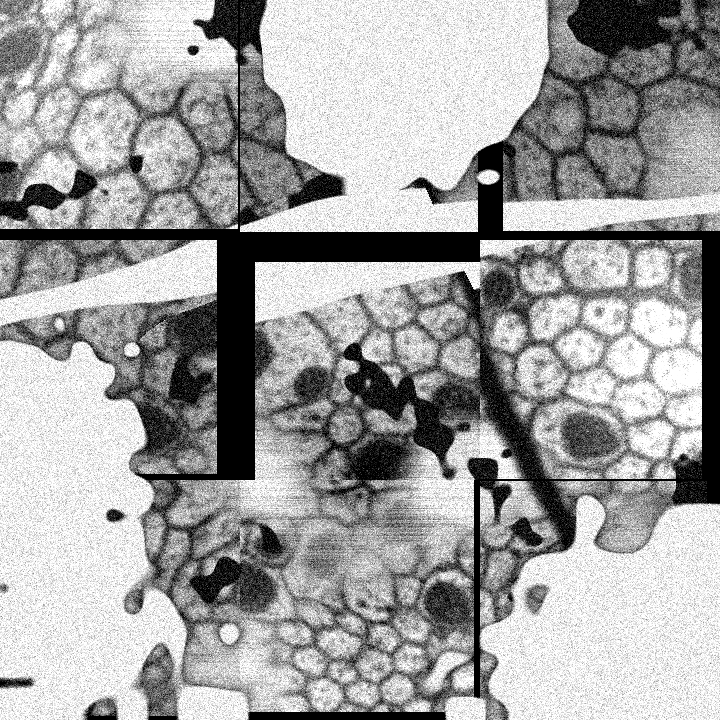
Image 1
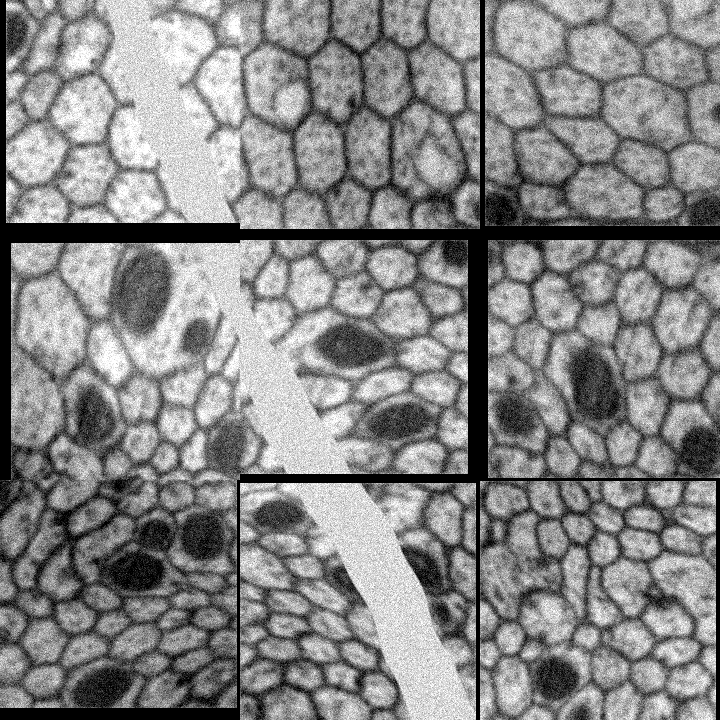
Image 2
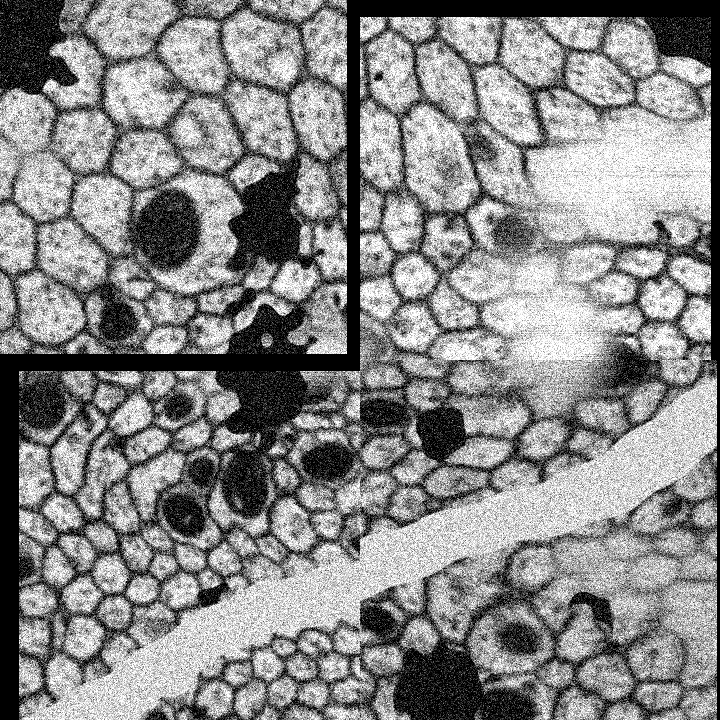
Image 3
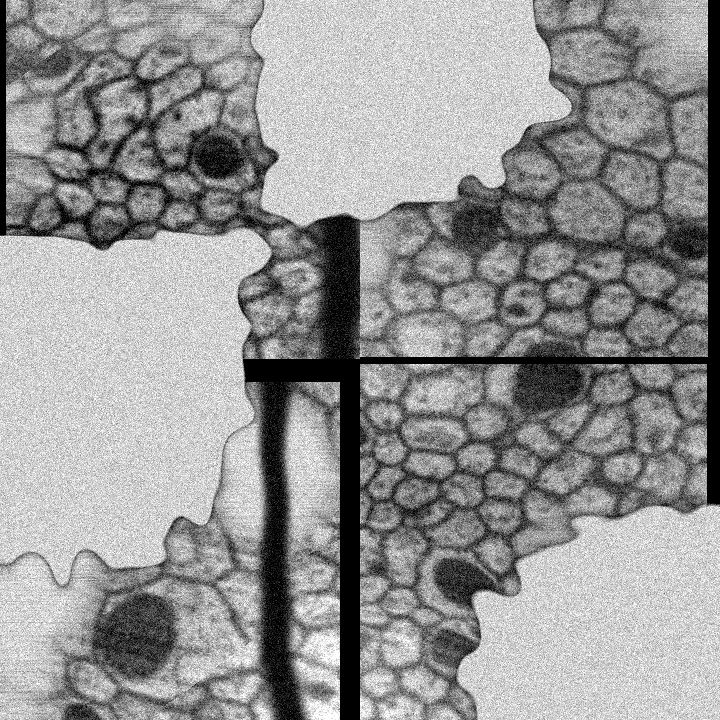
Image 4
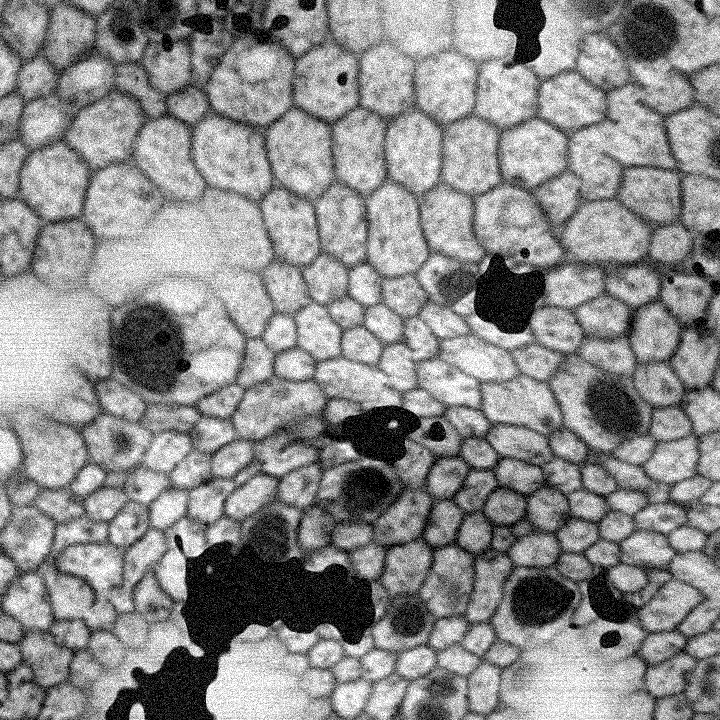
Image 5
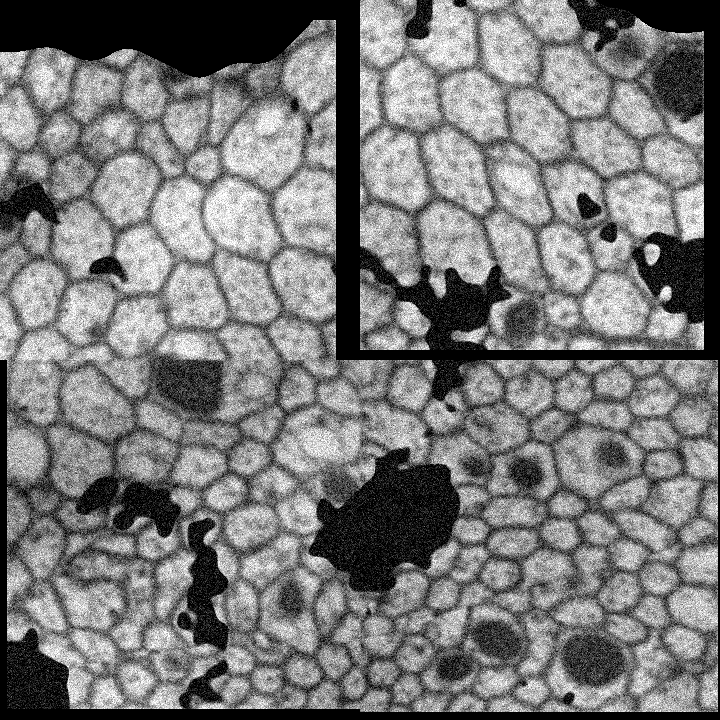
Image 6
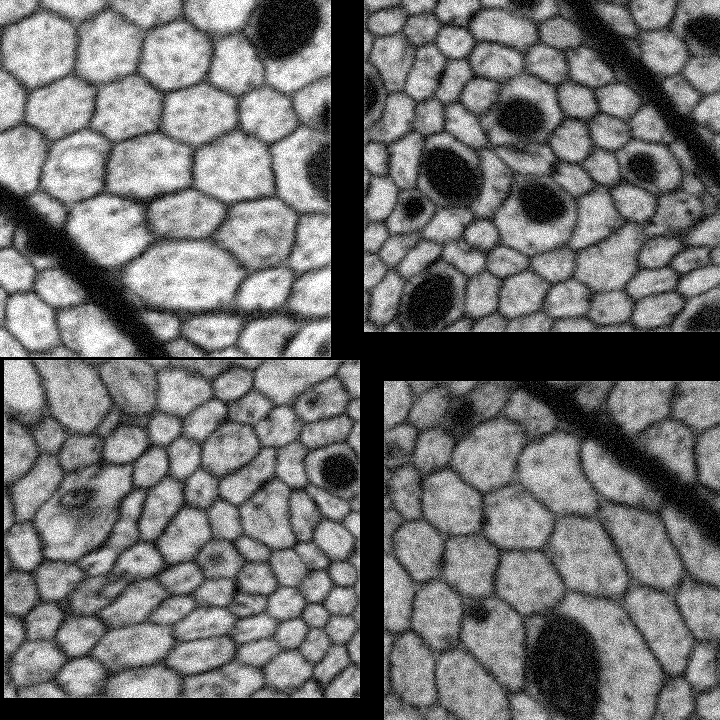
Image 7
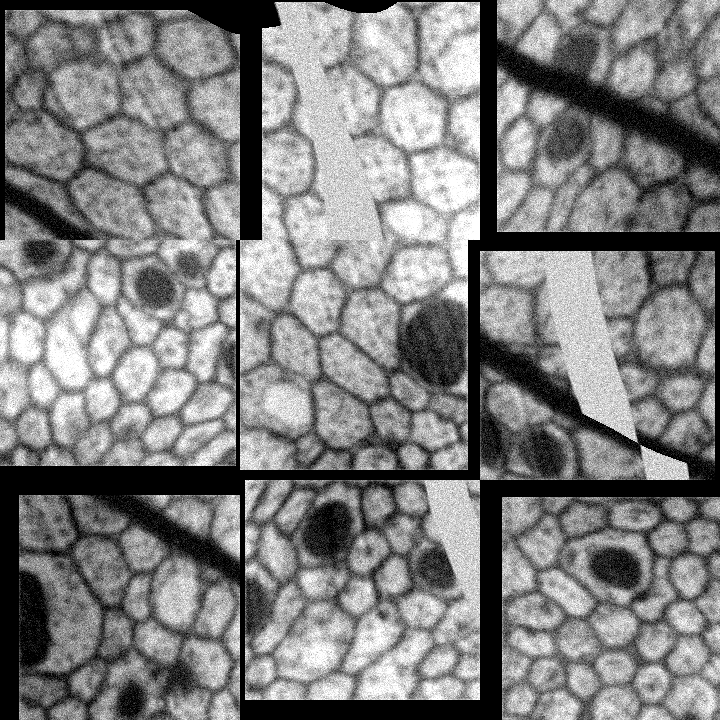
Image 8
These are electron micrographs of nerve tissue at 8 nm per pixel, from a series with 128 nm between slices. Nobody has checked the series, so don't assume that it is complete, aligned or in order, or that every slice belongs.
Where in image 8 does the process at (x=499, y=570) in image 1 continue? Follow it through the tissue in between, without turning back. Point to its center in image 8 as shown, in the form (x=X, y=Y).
(x=276, y=552)

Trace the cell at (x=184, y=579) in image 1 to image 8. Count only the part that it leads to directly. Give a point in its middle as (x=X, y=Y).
(x=682, y=616)

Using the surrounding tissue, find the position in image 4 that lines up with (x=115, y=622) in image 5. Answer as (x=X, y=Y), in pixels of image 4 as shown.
(x=92, y=179)

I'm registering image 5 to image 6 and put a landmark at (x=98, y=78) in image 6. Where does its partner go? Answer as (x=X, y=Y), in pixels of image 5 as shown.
(x=69, y=33)

